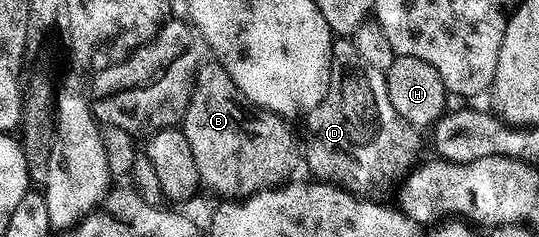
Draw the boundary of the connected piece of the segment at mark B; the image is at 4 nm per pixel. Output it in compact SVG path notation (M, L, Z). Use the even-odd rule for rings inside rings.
M215 59L202 60L197 66L197 75L193 79L193 93L189 96L189 105L185 108L183 118L183 128L187 135L187 143L191 143L191 155L195 155L195 167L199 171L202 182L207 186L210 185L220 196L225 199L244 199L250 197L253 193L258 193L260 189L268 189L276 186L278 183L284 182L290 176L289 168L293 165L293 133L289 130L290 122L286 118L280 117L278 113L272 113L269 109L259 109L253 106L246 97L239 91L239 87L235 87L235 83L231 79L231 75L227 75L227 71Z

